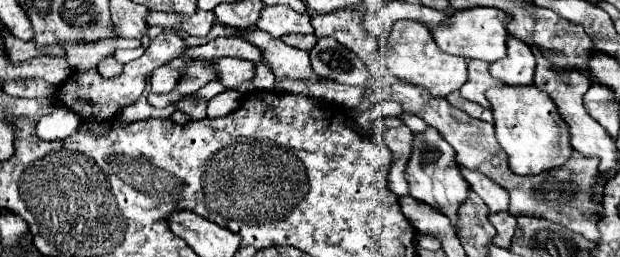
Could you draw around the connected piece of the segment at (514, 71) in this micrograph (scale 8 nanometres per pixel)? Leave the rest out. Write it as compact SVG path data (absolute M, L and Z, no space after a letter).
M509 37L505 59L499 59L489 67L489 73L505 85L533 85L535 55L527 43L517 37Z

